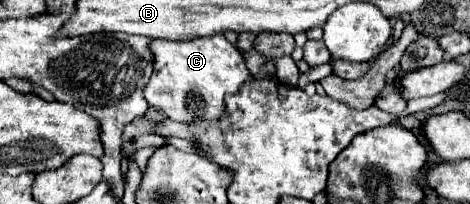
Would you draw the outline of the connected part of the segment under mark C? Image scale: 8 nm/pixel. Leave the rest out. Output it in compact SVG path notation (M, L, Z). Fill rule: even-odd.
M213 34L185 42L151 40L153 78L147 82L143 96L149 108L165 112L175 122L215 120L225 110L223 96L233 94L249 78L249 70L237 46L225 40L223 34Z

